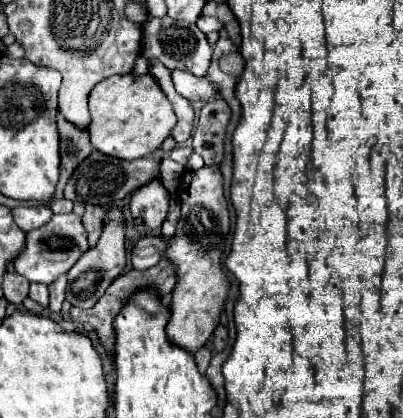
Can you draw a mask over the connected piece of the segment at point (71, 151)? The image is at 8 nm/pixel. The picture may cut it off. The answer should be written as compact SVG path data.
M57 112L57 128L61 136L61 176L57 182L57 198L63 198L63 186L67 178L71 176L71 170L91 154L93 146L89 142L89 134L85 128L77 128L71 122L63 118L61 112Z

